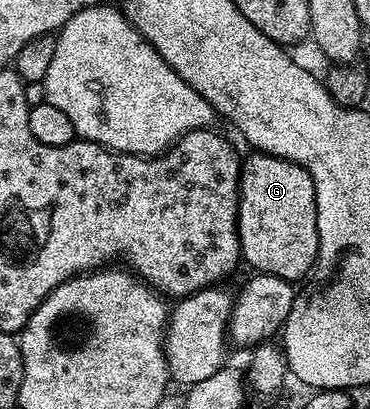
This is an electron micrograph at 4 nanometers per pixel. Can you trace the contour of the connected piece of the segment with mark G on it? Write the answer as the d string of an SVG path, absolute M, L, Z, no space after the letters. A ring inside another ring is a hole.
M264 153L250 154L250 159L246 158L241 164L241 188L239 189L239 201L237 202L237 232L241 242L241 257L247 264L253 266L254 272L262 275L274 275L283 277L290 281L298 281L312 272L317 261L317 250L319 249L319 229L317 228L317 206L315 205L315 185L311 181L311 173L307 173L305 167L299 166L298 163L292 163L286 159L280 159L274 155Z

